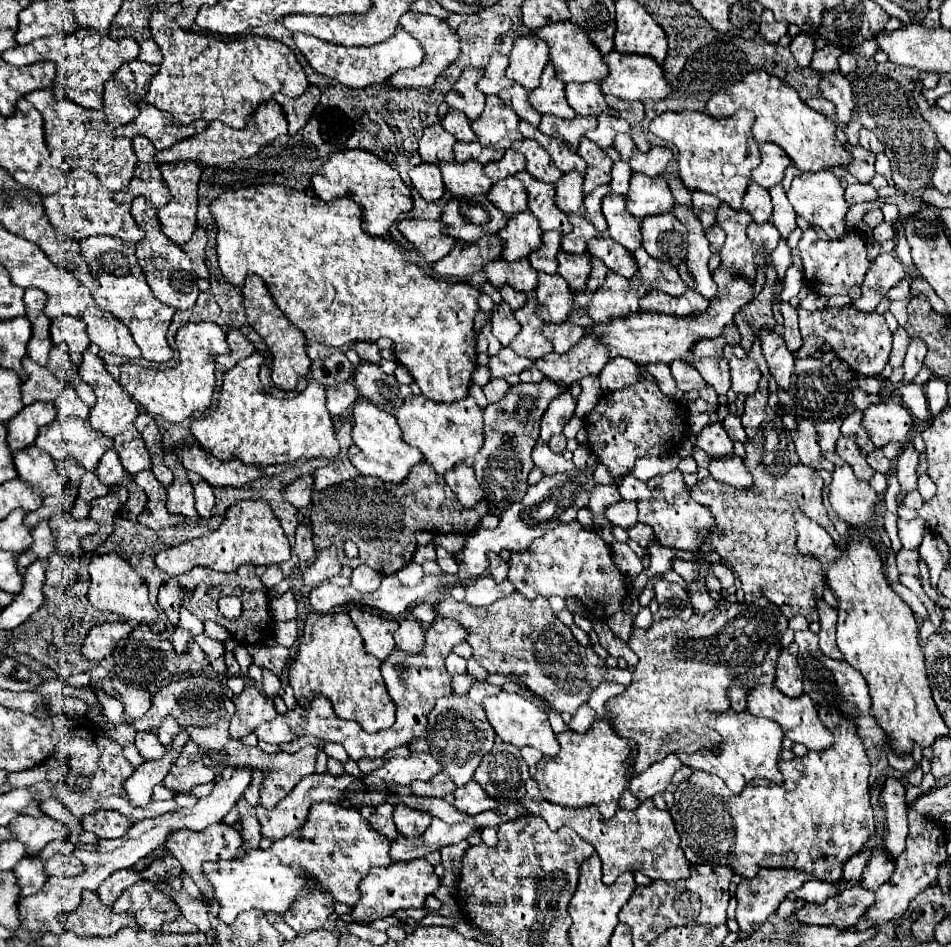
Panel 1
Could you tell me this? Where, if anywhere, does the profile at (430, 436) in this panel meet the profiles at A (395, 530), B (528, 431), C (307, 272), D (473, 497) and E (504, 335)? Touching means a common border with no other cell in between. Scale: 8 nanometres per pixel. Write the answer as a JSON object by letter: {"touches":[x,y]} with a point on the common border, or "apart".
{"A":{"touches":[433,468]},"B":{"touches":[483,438]},"C":{"touches":[442,401]},"D":{"touches":[456,464]},"E":"apart"}

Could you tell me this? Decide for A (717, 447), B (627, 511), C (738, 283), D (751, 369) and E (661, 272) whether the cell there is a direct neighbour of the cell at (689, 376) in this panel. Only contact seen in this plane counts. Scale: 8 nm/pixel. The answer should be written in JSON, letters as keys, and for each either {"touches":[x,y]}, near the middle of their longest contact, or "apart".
{"A":"apart","B":"apart","C":{"touches":[678,358]},"D":"apart","E":"apart"}

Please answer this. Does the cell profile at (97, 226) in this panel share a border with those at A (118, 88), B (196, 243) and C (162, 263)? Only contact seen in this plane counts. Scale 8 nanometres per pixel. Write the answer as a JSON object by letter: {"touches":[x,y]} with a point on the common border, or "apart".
{"A":{"touches":[82,167]},"B":"apart","C":{"touches":[136,223]}}

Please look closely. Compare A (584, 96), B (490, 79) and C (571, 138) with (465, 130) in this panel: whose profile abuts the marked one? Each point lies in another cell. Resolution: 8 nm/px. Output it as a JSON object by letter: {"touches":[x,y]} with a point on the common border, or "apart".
{"A":"apart","B":"apart","C":"apart"}

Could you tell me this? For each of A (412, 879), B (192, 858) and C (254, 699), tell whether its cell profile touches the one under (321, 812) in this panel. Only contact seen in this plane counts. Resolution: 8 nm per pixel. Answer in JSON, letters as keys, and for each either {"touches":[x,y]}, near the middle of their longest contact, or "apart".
{"A":{"touches":[366,875]},"B":{"touches":[207,878]},"C":"apart"}

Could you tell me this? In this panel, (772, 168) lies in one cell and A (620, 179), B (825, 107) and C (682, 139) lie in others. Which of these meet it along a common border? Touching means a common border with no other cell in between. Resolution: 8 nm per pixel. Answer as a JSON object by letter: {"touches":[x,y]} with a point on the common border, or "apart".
{"A":"apart","B":"apart","C":{"touches":[759,163]}}

